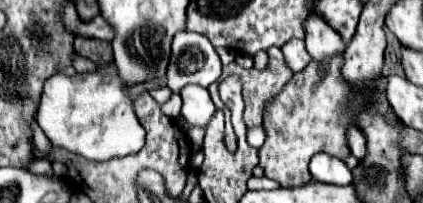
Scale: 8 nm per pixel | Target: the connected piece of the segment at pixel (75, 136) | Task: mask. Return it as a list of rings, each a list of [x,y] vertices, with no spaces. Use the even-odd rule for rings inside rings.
[[[114,63],[98,65],[96,71],[76,73],[74,77],[50,77],[44,83],[44,91],[42,91],[42,99],[40,99],[40,105],[38,105],[36,121],[40,123],[42,131],[46,133],[46,137],[50,139],[50,143],[54,147],[64,147],[66,151],[78,153],[78,155],[82,155],[84,159],[90,159],[90,161],[108,161],[112,157],[124,157],[124,155],[138,153],[144,145],[146,131],[136,119],[132,99],[128,95],[128,87],[132,87],[132,85],[128,85],[120,77]]]

